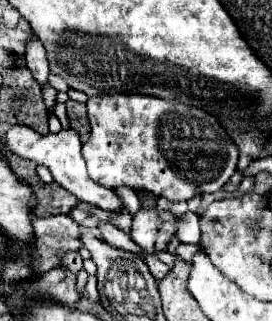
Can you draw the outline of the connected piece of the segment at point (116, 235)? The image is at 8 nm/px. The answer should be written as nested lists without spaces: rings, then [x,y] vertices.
[[[102,224],[102,226],[98,226],[98,230],[100,230],[102,238],[104,238],[108,244],[112,244],[112,246],[116,246],[116,248],[124,248],[124,250],[134,252],[134,254],[140,254],[140,252],[138,252],[138,244],[136,244],[128,234],[122,234],[122,230],[114,228],[112,224]]]

